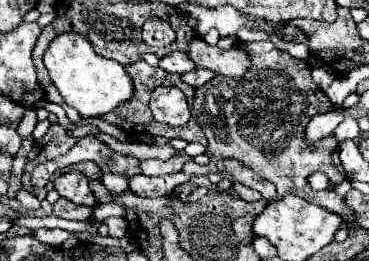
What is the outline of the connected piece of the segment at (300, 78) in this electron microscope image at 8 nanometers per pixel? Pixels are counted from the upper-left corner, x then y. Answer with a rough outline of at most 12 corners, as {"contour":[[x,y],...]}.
{"contour":[[265,46],[241,78],[215,76],[193,114],[209,172],[237,158],[277,188],[349,220],[333,136],[303,144],[333,110],[309,64]]}

